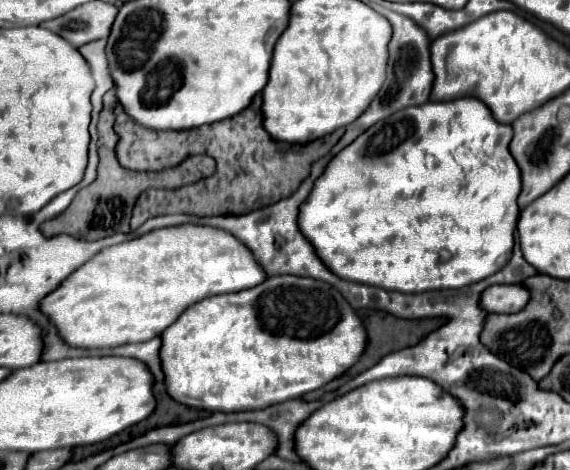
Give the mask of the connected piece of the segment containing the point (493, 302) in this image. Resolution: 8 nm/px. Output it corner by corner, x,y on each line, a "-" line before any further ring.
490,285
480,295
480,307
486,313
516,313
528,303
528,297
522,285

